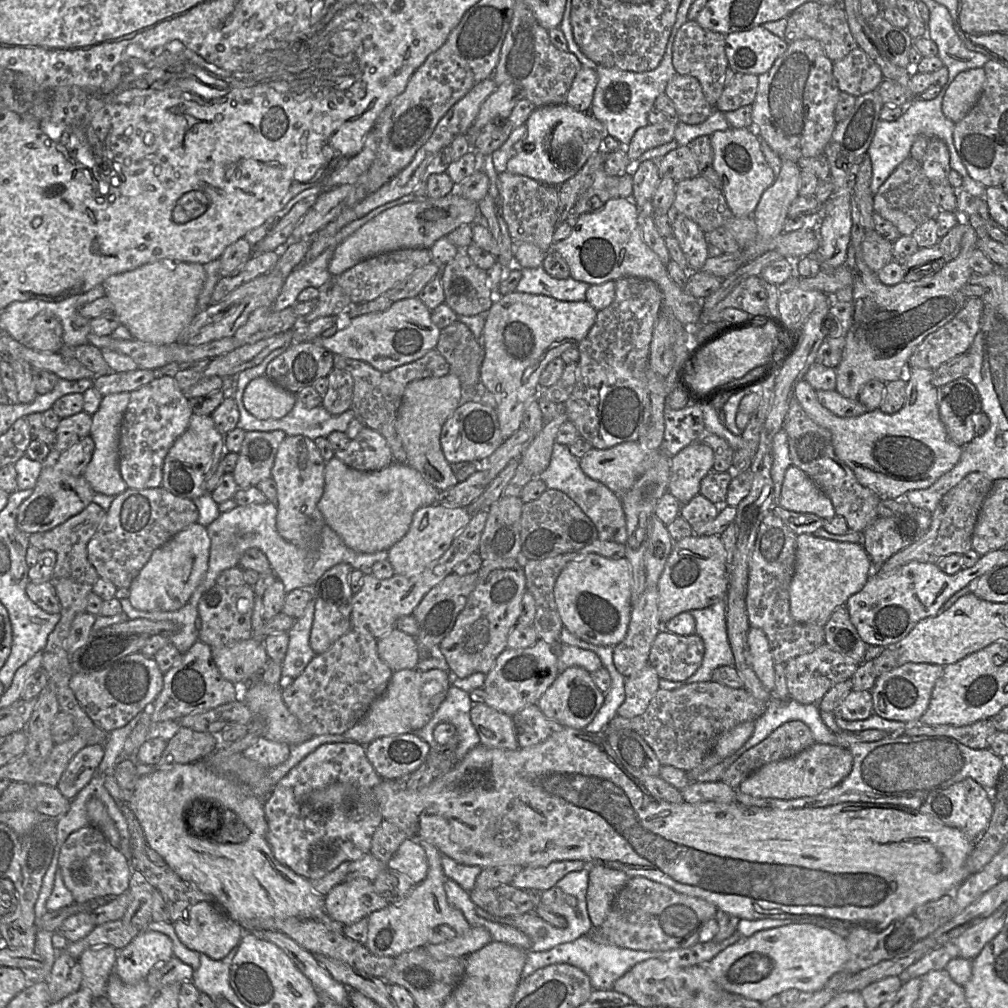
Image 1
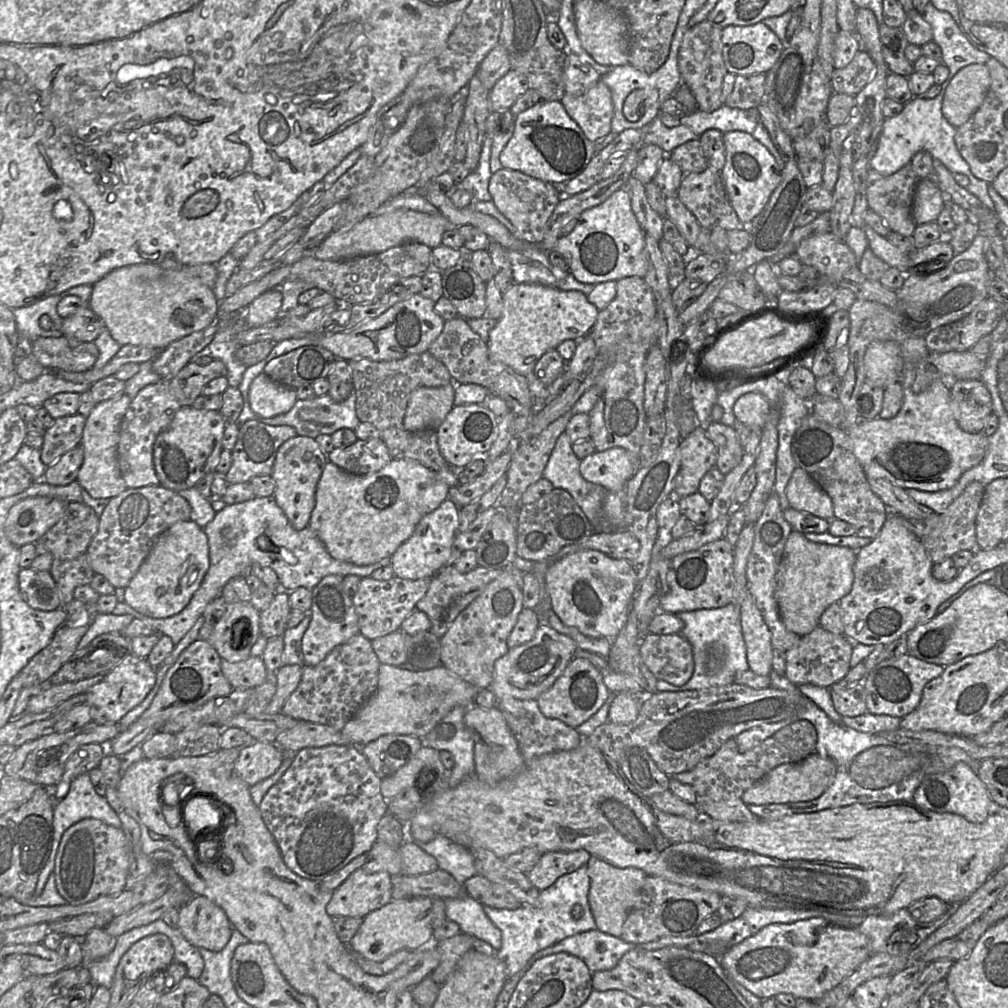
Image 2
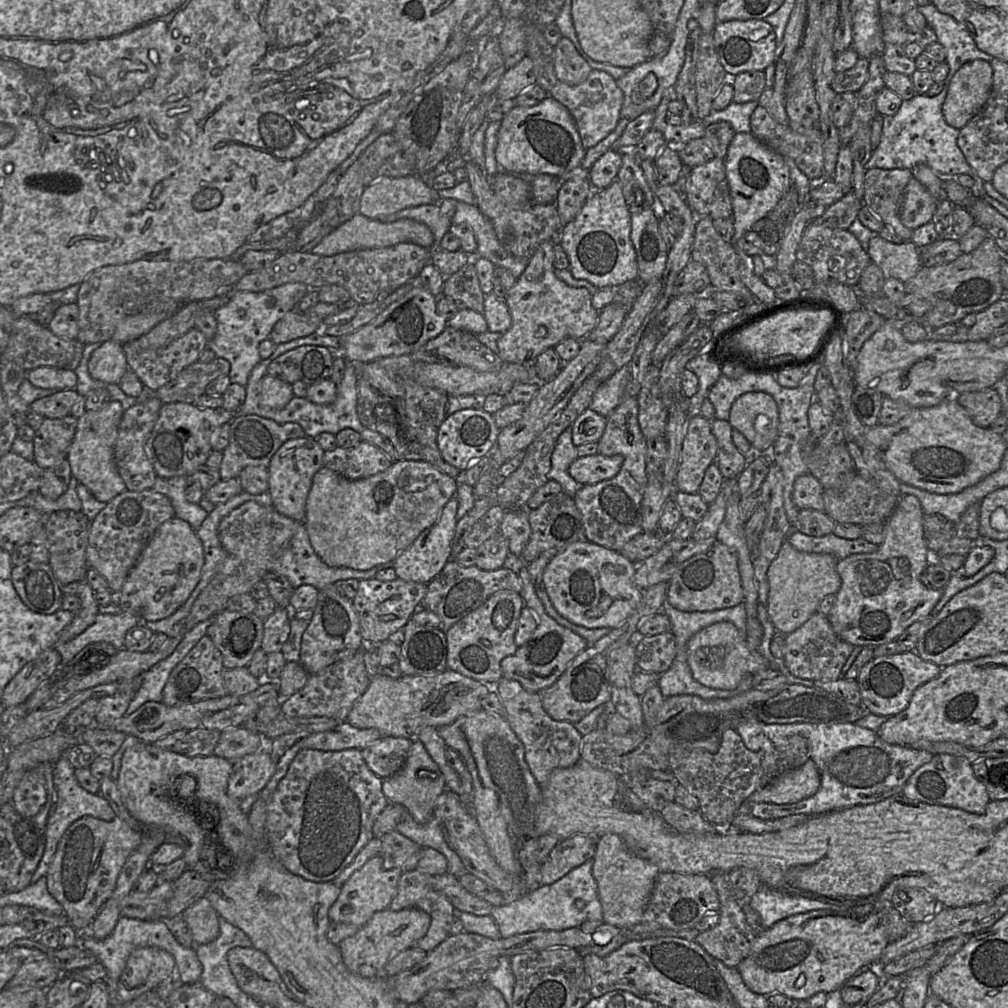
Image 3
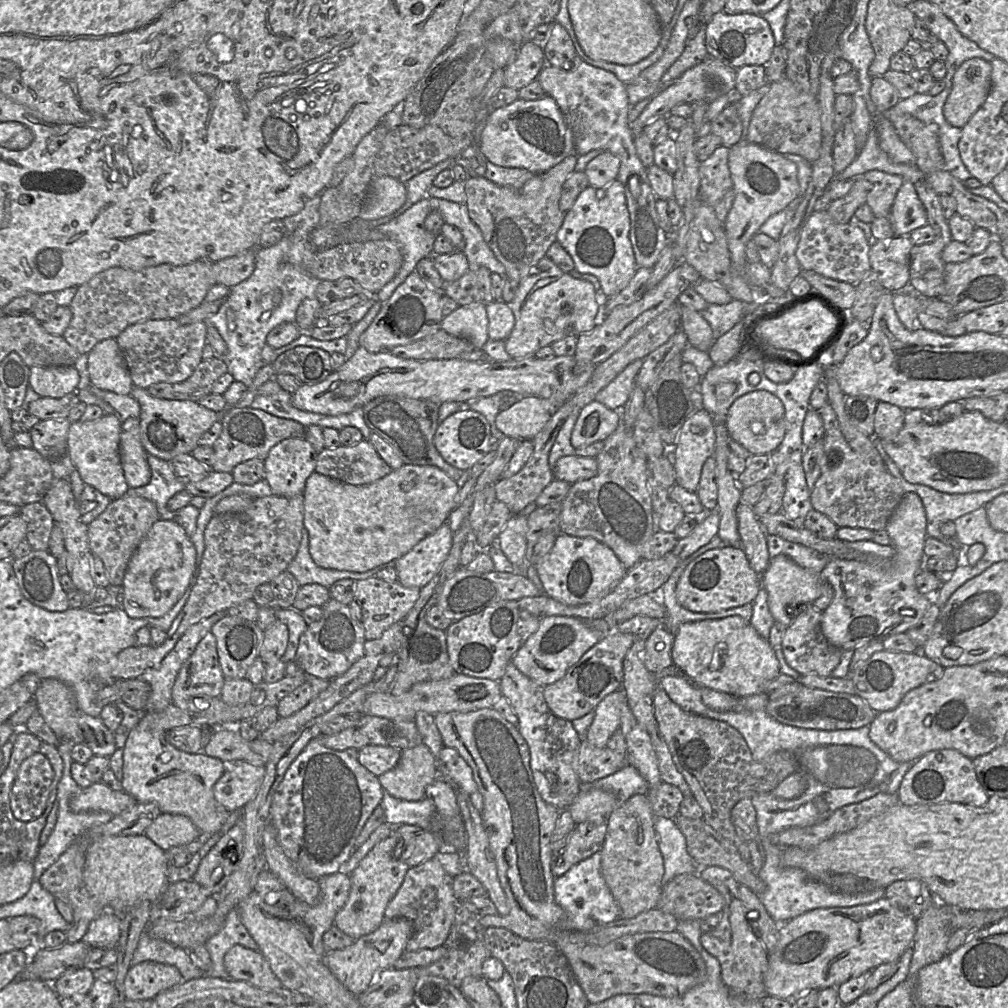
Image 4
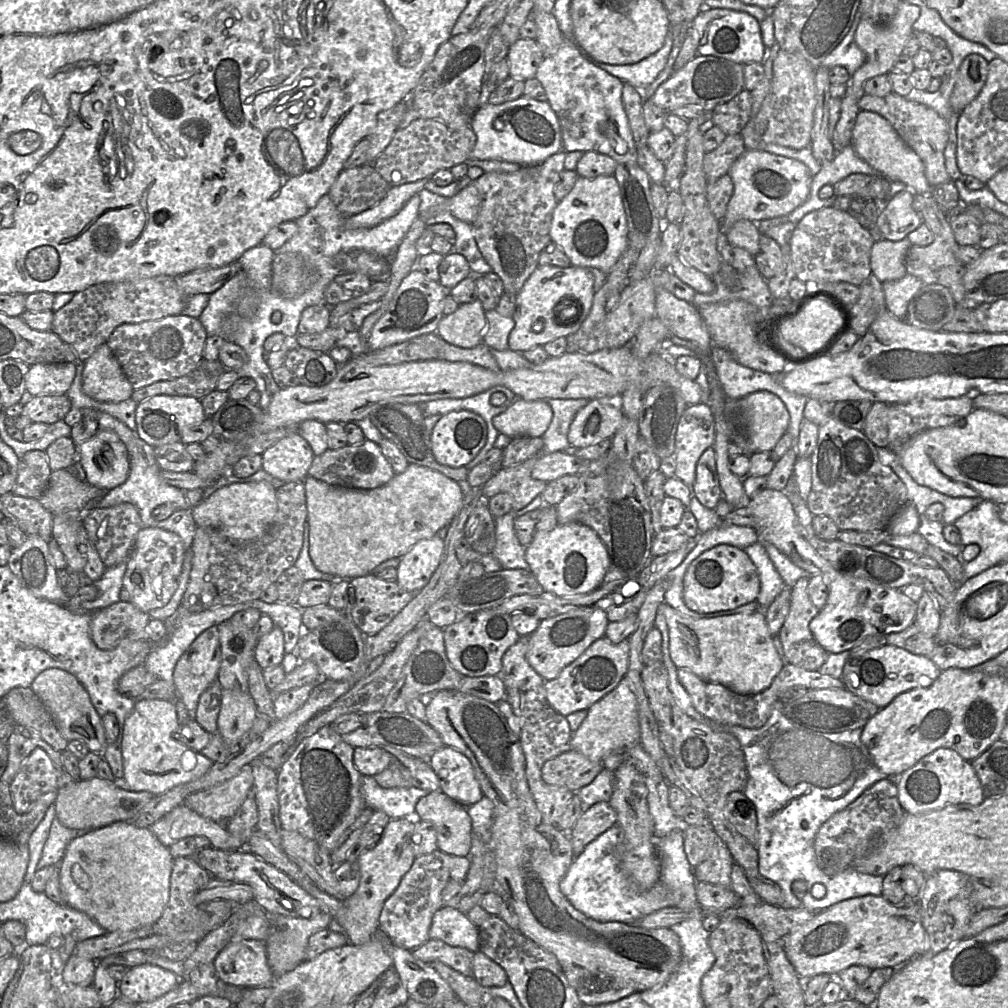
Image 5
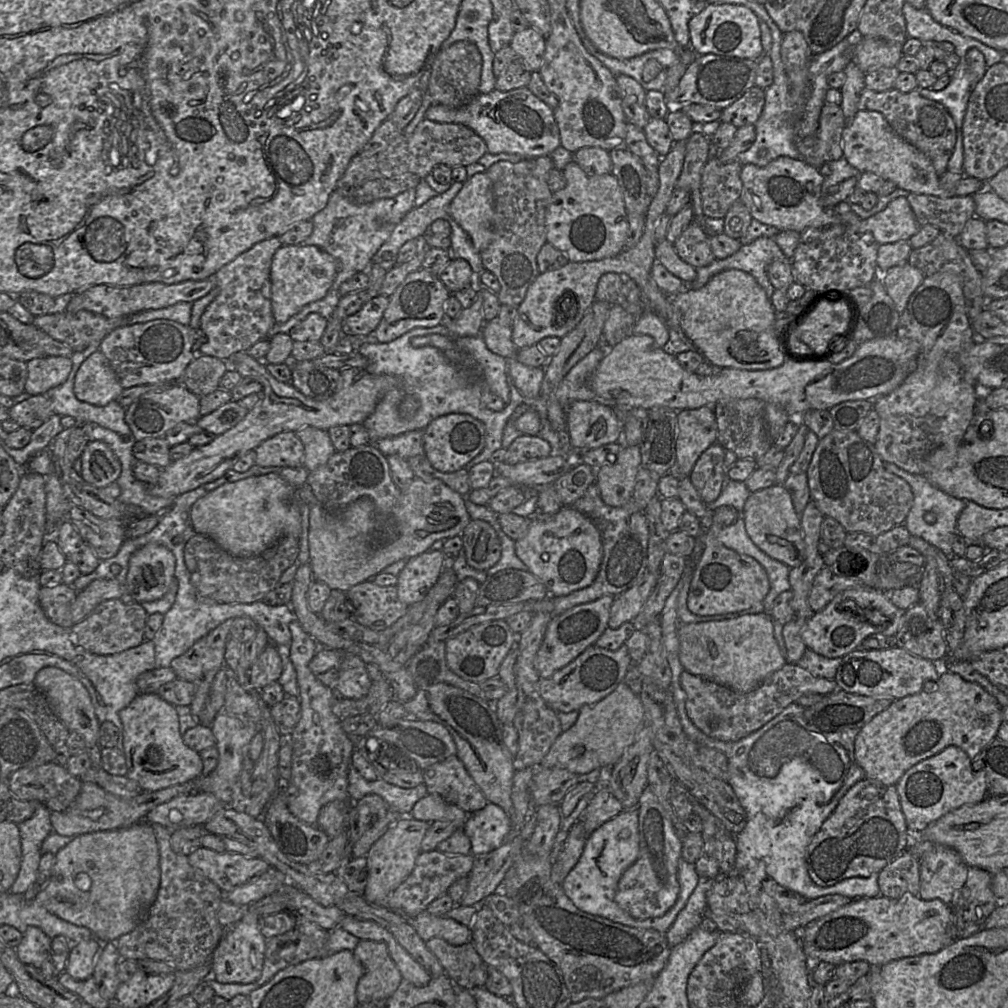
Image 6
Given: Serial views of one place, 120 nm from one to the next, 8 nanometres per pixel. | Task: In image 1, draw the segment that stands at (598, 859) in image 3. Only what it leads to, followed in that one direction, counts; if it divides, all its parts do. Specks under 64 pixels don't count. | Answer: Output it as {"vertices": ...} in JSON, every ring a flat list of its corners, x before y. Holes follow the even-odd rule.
{"vertices":[[602,864,588,866,587,909,593,929,596,929,606,920,617,893,629,882,630,877]]}

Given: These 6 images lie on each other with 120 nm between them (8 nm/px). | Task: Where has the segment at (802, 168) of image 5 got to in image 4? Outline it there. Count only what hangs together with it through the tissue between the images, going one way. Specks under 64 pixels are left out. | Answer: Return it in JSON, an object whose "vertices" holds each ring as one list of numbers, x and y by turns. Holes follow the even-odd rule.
{"vertices":[[741,140,738,144,732,146,730,148,730,152,729,152,729,156,728,156,728,167,730,170,730,174,731,174,731,179,733,182,733,189,735,191,735,198,734,198,734,202,733,205,728,213,727,219,724,223,724,230,726,233,726,237,727,237,727,242,728,242,728,249,730,252,730,256,731,256,731,262,733,264,733,271,737,272,738,274,742,275,745,277,745,279,749,282,750,281,746,275,746,265,748,263,747,257,746,257,746,245,747,243,753,238,753,236,759,232,760,227,762,226,762,224,772,215,782,211,783,209,785,209,796,197,799,196,800,194,800,187,799,187,799,183,798,183,798,168,797,165,792,162,791,160,788,160,786,158,784,158,782,156,782,154,772,151,770,149,767,149,765,147,762,147,760,145,754,144,754,143,750,143,746,140]]}

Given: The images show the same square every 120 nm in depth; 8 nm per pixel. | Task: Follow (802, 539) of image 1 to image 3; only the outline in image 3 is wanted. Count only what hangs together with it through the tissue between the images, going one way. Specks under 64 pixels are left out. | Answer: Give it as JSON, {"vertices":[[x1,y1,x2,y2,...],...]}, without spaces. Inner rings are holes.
{"vertices":[[785,540,776,558,770,564,767,571,769,584,767,612,773,625,782,634,789,634,803,625,815,612,825,596,837,594,841,587,841,578,836,566,838,559,826,553,807,553,795,549]]}

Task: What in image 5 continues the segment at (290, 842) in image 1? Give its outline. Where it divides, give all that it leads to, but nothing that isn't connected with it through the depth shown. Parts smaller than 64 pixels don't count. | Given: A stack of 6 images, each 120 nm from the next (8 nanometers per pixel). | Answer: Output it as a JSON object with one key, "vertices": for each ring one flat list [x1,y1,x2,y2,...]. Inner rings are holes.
{"vertices":[[324,726,303,739,278,770,280,822,283,829,297,831,316,841,331,853,345,831,367,807,361,791,362,774,353,762,354,747,346,743,330,726]]}

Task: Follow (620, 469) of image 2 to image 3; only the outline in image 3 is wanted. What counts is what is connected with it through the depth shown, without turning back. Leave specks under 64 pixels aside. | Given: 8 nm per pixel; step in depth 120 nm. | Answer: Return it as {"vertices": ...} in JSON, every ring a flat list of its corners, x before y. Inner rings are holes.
{"vertices":[[601,454,577,458,569,467,570,476,583,485,594,485,614,478,623,464,621,455,603,456]]}

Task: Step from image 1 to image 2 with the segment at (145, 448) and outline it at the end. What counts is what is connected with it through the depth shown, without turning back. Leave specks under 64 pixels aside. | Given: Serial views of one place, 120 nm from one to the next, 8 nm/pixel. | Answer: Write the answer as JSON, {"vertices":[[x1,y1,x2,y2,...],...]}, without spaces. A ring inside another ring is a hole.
{"vertices":[[163,379,145,386,131,400,120,425,117,448,119,469,127,488,160,485,153,464,153,445,157,436,169,426,180,408,169,391,169,382]]}

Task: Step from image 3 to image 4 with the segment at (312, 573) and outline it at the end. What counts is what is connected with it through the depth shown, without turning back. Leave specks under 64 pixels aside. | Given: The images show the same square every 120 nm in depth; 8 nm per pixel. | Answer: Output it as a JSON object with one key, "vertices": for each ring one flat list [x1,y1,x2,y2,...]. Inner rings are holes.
{"vertices":[[304,527,296,556,289,563,289,571,300,586,317,583,329,589,338,580,352,579,354,581,365,580,374,577,379,571,387,568,395,568,397,560,392,560,363,573,325,569,318,566,309,553,308,531]]}

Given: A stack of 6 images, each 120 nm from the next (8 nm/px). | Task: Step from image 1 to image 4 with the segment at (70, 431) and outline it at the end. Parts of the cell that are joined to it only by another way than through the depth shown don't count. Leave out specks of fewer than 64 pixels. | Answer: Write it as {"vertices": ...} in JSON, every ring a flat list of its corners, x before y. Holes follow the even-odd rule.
{"vertices":[[68,418,41,420,29,431,33,448,48,460,67,453,67,437,71,422]]}

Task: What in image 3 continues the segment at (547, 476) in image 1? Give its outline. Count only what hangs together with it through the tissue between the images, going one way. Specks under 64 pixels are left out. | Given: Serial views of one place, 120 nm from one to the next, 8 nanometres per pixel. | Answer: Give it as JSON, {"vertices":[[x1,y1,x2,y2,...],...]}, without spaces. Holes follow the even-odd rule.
{"vertices":[[572,426,559,437,551,457,548,479,561,485,562,492,573,498,585,485,576,482,569,474,570,465,577,459,576,447,572,442]]}

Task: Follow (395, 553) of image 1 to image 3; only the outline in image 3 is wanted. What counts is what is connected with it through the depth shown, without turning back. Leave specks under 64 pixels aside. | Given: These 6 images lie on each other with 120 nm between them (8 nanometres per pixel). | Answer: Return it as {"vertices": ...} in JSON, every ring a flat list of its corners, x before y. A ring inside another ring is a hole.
{"vertices":[[453,496,444,506,439,520,431,527,425,529,415,541,403,550,394,560,394,570,397,578,407,582,428,584,451,560,451,543,455,535,456,513,458,500]]}

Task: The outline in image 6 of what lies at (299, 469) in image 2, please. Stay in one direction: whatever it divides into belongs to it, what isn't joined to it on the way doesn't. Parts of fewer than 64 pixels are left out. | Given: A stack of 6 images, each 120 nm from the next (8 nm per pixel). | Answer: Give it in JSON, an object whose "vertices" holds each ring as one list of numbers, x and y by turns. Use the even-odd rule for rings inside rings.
{"vertices":[[291,431,276,434,254,451,255,464,261,467,298,467,302,465,304,457,304,446]]}

